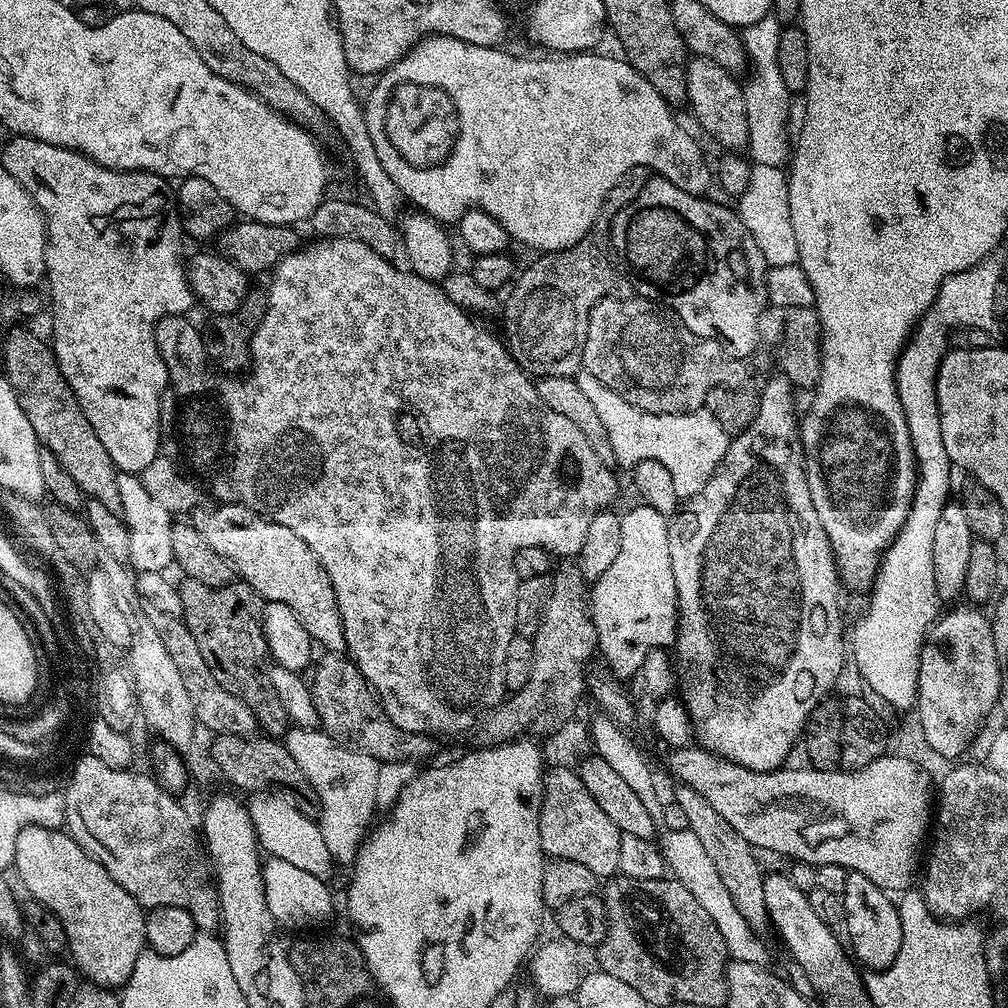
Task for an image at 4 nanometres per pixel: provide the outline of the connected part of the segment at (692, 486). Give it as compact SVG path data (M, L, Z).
M581 371L575 381L578 390L582 390L582 394L586 394L587 400L594 405L598 418L602 418L602 426L606 426L606 438L610 438L617 465L625 464L628 470L632 470L636 464L646 459L662 463L670 470L670 475L674 478L675 493L680 498L698 494L698 490L706 486L706 482L722 462L730 443L730 437L707 410L677 416L650 414L626 402L626 398L598 382L594 374Z

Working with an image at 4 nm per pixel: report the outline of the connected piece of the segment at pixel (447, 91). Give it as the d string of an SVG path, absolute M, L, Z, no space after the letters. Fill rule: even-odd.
M425 36L401 60L394 62L386 71L375 77L376 85L369 90L368 100L363 101L366 126L386 174L394 178L394 186L398 186L401 197L407 203L409 200L410 203L416 204L412 206L419 211L441 222L459 221L462 213L469 208L477 208L498 221L515 243L517 240L528 248L537 248L537 253L540 254L555 254L567 252L585 239L584 235L595 226L608 195L631 168L653 168L653 173L674 182L674 186L686 190L692 196L707 193L704 191L707 190L708 183L713 183L714 176L711 171L708 173L703 150L696 145L695 138L686 129L680 128L679 122L672 117L673 109L658 94L658 90L654 90L654 86L650 86L650 82L646 82L642 74L634 71L627 60L615 60L612 56L595 56L597 53L592 50L548 58L552 60L527 60L524 56L511 56L502 49L500 46L474 46L453 36Z

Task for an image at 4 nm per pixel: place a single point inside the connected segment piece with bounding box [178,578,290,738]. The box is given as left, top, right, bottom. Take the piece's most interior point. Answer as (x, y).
(228, 623)

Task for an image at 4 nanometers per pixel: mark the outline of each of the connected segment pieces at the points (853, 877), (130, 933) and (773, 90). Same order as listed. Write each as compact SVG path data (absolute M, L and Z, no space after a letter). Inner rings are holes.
M849 871L842 899L846 909L846 925L852 935L851 955L871 970L891 966L894 958L898 958L898 950L902 946L900 910L893 897L866 878L865 874Z
M28 825L20 831L15 852L14 872L20 875L22 883L35 903L53 912L62 922L68 939L67 951L72 952L71 963L78 969L85 981L113 990L123 989L127 984L140 953L145 951L144 917L145 909L133 898L101 864L94 859L67 831L59 828L43 828L40 825Z
M769 14L761 18L757 24L743 29L744 50L750 64L753 64L752 77L743 85L746 102L746 122L748 123L747 155L752 164L784 168L789 163L794 144L788 141L790 129L790 93L786 82L782 82L782 74L778 70L778 38L782 25L775 16Z

